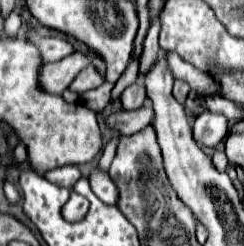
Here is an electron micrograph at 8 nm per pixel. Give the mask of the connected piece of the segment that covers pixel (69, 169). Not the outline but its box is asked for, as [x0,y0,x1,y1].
[43,165,81,187]

